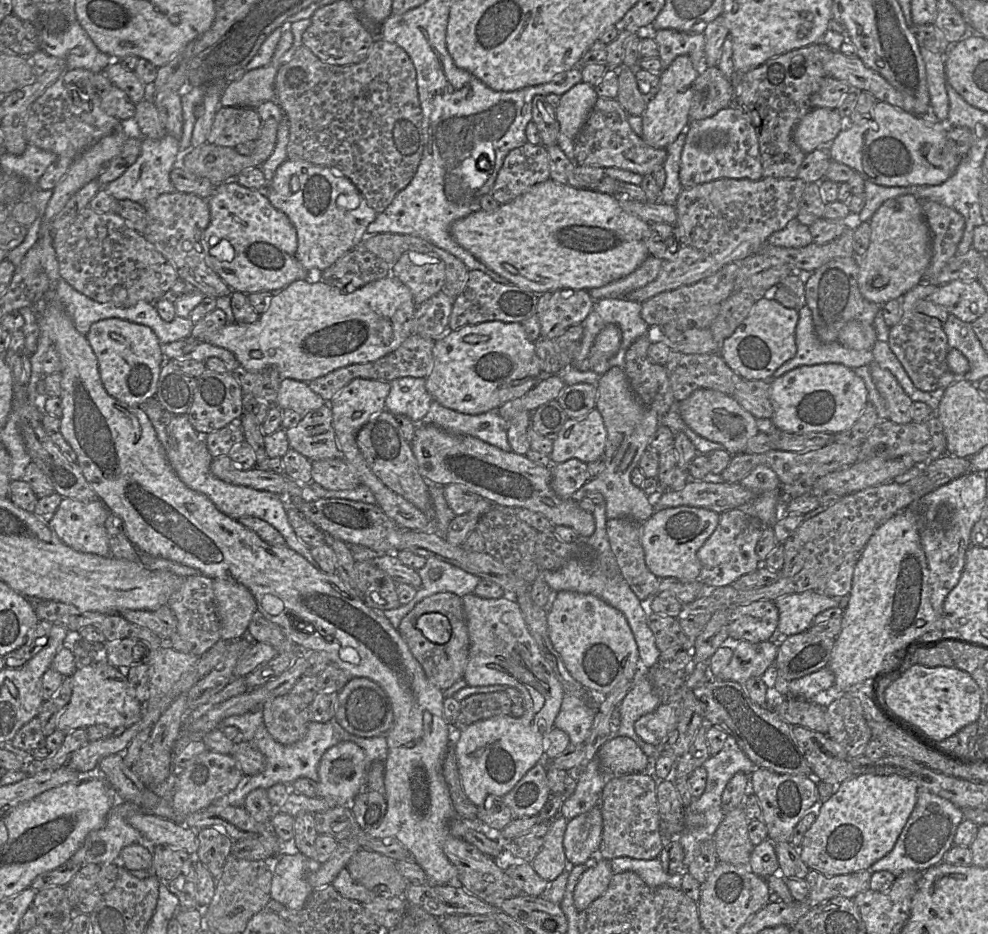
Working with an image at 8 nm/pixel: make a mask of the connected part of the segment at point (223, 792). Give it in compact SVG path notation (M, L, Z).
M205 750L193 757L176 777L171 801L175 813L174 822L180 822L188 815L201 811L227 796L236 789L243 776L242 770L231 755Z

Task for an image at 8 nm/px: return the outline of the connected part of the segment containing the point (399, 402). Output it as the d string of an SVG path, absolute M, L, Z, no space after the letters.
M402 377L390 382L385 410L393 415L404 415L418 425L423 424L432 401L425 378Z

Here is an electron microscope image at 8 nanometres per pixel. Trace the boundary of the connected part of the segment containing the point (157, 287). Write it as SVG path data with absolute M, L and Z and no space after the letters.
M85 207L67 226L54 233L60 277L75 290L99 303L131 307L139 301L154 303L178 279L168 260L133 230L117 213L97 213Z

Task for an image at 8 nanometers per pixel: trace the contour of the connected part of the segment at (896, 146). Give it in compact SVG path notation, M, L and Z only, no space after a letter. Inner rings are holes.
M877 101L866 122L857 125L846 123L829 145L829 155L831 160L849 166L865 180L878 185L939 185L955 172L963 157L947 150L946 124L932 115L918 116Z

